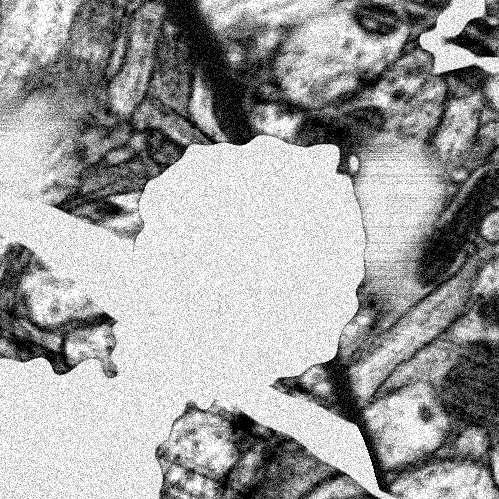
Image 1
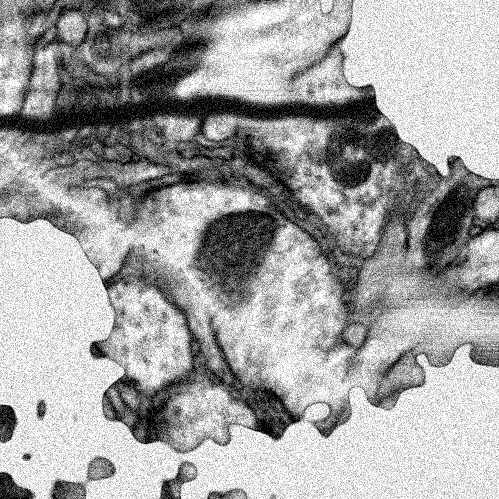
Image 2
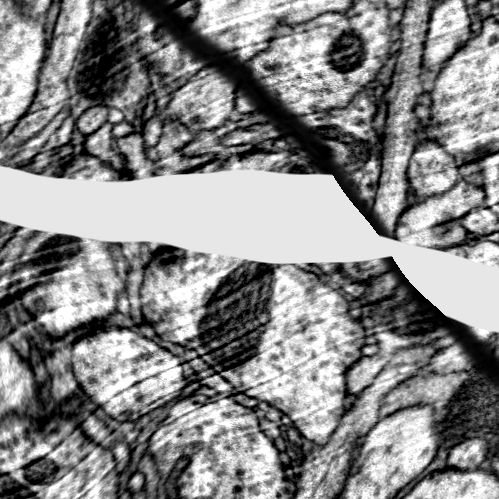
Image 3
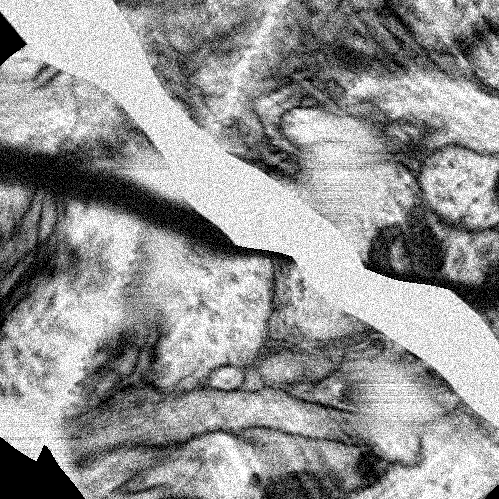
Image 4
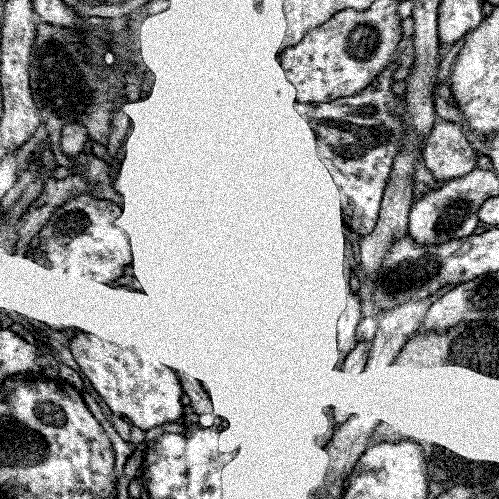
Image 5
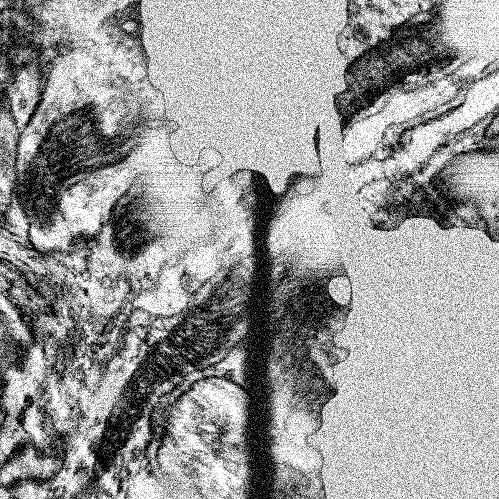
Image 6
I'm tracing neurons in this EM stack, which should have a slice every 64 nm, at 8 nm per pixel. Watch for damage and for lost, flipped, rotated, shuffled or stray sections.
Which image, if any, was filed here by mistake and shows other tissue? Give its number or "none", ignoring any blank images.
6

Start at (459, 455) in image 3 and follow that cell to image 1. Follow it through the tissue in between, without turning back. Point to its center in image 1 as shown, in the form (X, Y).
(474, 441)

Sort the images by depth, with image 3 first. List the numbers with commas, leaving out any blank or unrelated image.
3, 5, 2, 4, 1

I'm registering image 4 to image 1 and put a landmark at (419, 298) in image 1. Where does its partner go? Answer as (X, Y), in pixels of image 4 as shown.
(333, 405)

